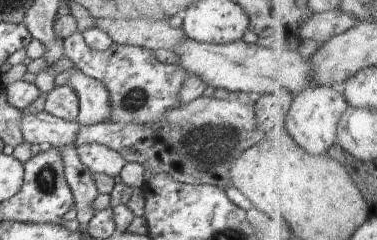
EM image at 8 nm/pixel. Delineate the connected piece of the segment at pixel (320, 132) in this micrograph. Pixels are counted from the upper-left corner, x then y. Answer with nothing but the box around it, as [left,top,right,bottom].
[286,86,351,154]

